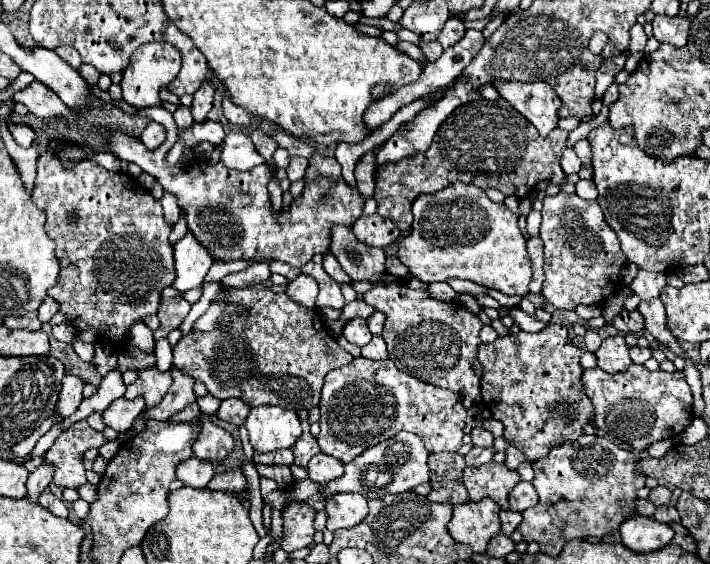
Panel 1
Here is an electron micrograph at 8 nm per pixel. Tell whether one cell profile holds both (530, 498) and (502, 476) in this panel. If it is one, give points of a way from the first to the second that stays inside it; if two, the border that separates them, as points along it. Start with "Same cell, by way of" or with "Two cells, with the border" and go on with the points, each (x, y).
Two cells, with the border (509, 509), (508, 497), (510, 496), (511, 490), (513, 490), (513, 488), (516, 485), (519, 485), (522, 481)

